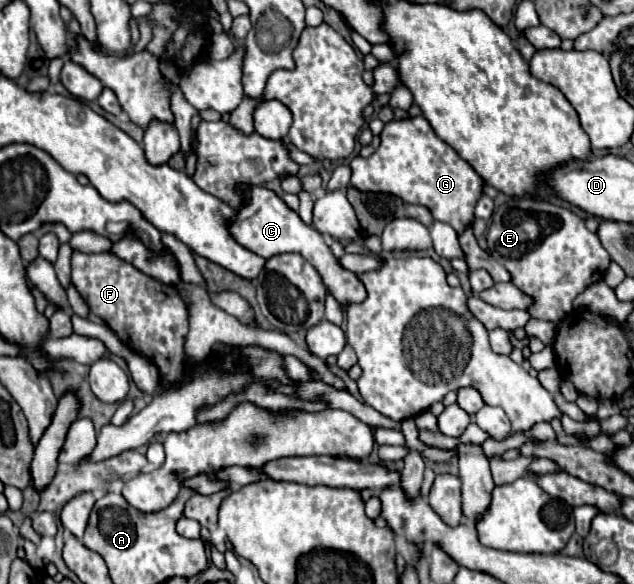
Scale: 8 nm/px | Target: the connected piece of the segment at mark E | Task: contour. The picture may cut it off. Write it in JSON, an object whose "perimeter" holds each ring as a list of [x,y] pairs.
{"perimeter":[[[513,198],[493,212],[487,246],[491,256],[511,272],[511,282],[535,300],[537,306],[531,306],[527,312],[533,318],[555,324],[573,310],[573,300],[585,288],[603,280],[611,264],[597,234],[585,228],[583,218],[567,208],[531,198]]]}

